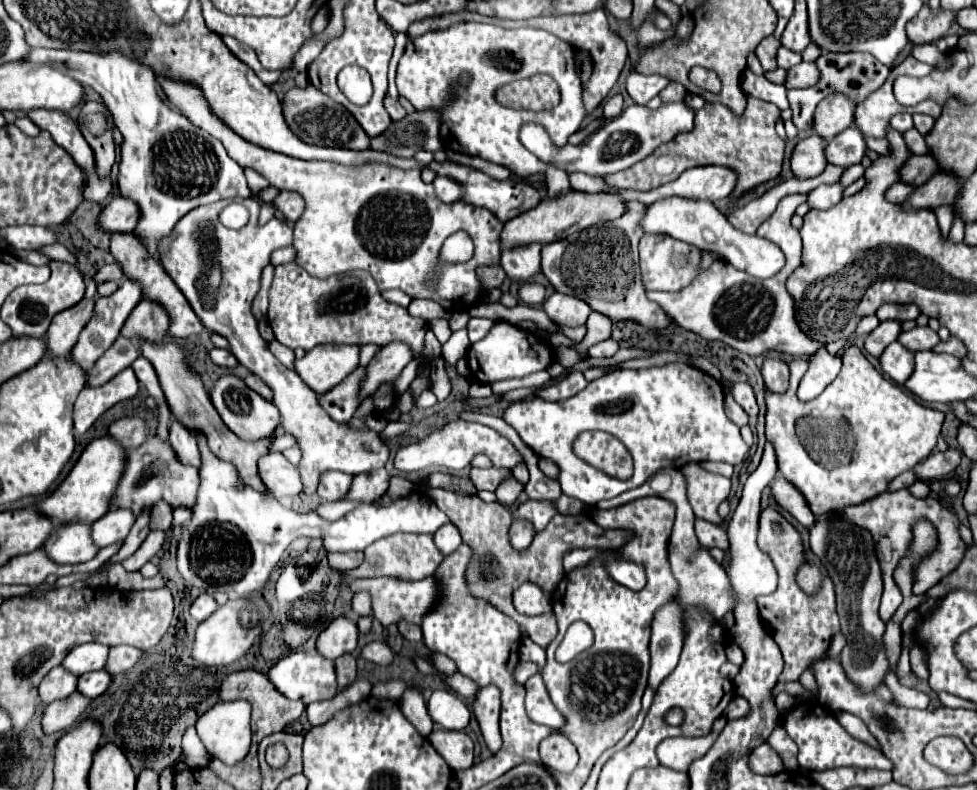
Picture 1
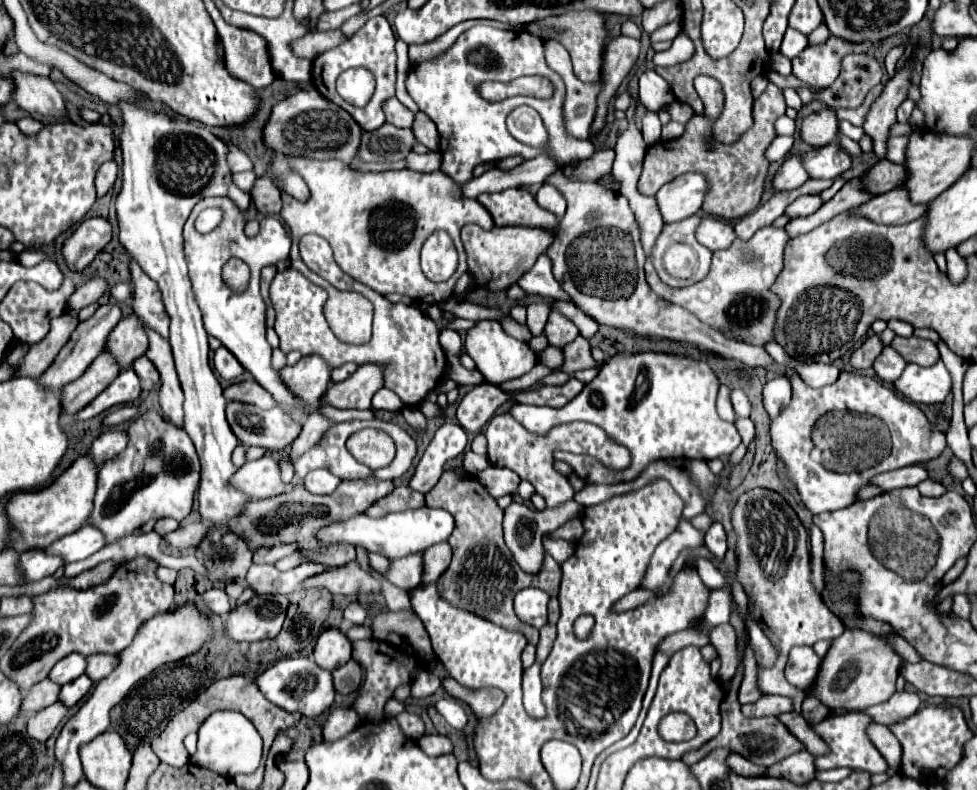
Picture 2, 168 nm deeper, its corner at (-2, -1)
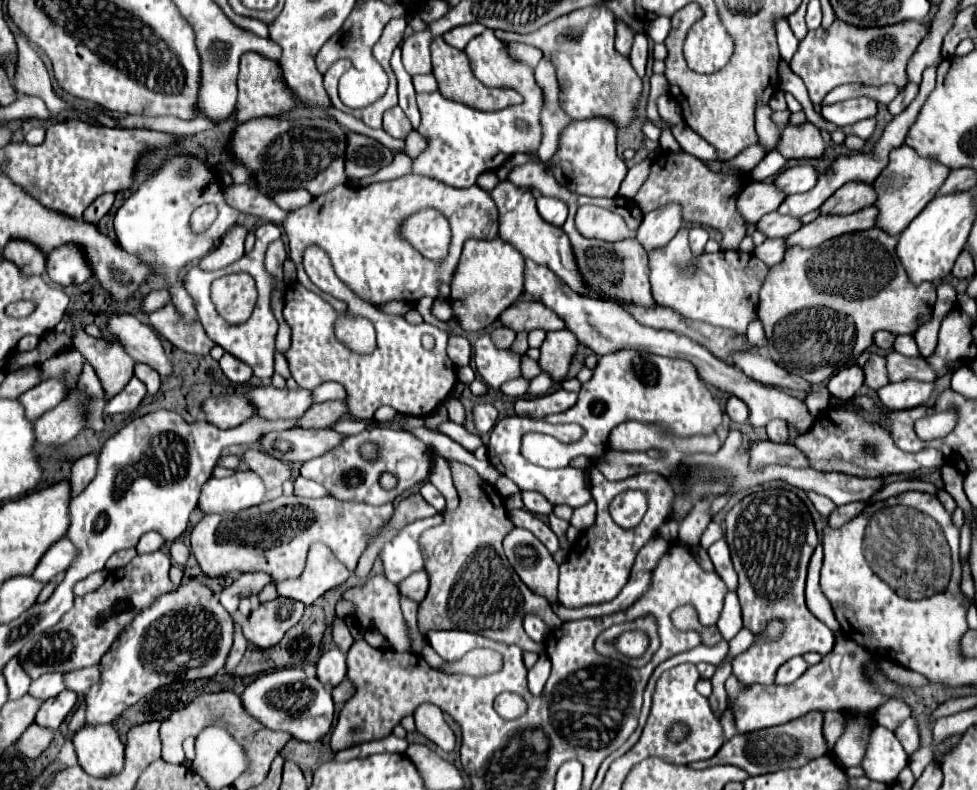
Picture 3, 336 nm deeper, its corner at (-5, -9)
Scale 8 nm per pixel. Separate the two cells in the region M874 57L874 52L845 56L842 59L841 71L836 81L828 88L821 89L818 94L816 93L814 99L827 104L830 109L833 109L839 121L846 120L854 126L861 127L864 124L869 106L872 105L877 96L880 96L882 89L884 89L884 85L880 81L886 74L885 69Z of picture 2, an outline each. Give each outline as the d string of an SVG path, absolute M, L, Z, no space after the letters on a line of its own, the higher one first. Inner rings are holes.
M874 52L845 56L836 81L816 93L814 99L827 104L830 109L860 106L872 87L881 84L886 74L884 66L874 57Z
M876 84L868 92L868 95L865 96L862 104L856 108L835 108L833 112L838 117L839 121L846 120L854 124L854 126L861 127L864 124L865 117L867 116L869 106L872 105L873 100L876 100L877 96L880 96L880 93L884 89L884 85Z

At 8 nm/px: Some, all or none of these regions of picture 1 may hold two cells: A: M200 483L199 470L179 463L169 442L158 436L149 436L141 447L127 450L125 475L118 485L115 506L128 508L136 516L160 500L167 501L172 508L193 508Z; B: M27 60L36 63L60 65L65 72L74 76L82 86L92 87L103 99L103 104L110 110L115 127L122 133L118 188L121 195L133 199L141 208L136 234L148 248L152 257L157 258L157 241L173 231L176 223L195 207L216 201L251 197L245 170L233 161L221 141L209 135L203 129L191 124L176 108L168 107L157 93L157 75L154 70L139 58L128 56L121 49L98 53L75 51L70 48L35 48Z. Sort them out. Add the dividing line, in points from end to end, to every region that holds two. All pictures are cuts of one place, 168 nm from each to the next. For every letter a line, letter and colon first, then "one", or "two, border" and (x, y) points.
A: one
B: one

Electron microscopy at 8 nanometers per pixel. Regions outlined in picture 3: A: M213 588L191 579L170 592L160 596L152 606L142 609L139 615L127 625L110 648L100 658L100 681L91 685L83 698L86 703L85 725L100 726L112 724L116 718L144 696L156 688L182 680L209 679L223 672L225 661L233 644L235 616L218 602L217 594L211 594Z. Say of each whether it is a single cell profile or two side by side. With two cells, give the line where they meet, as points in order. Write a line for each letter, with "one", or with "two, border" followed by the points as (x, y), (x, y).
A: one

